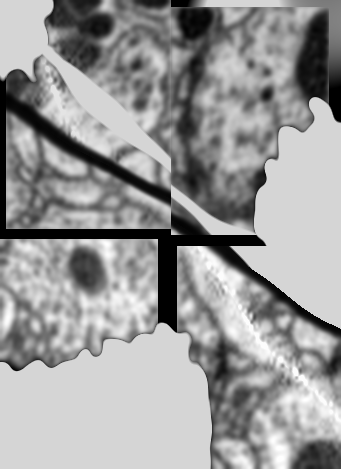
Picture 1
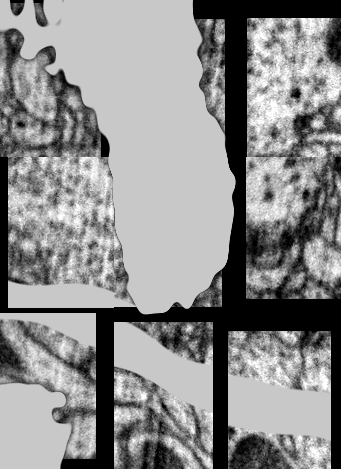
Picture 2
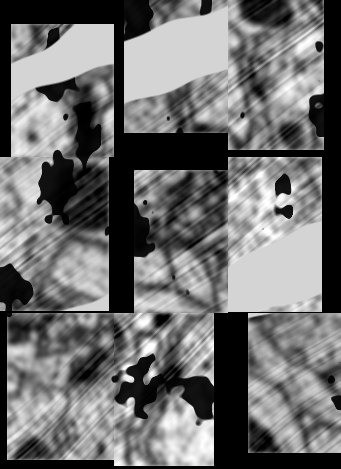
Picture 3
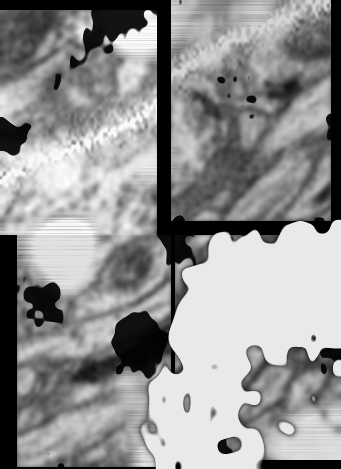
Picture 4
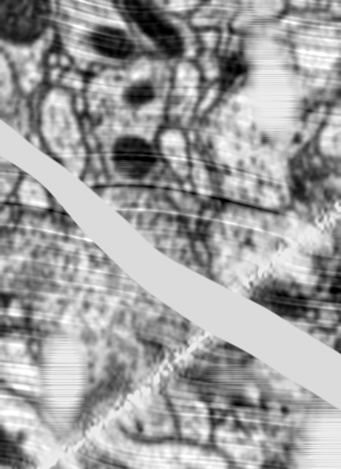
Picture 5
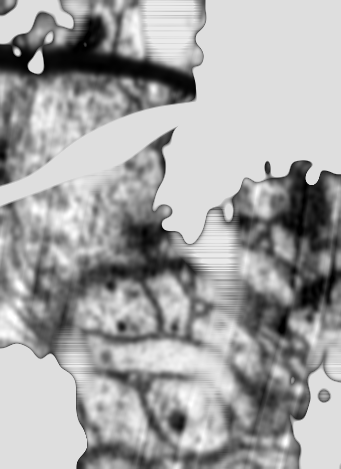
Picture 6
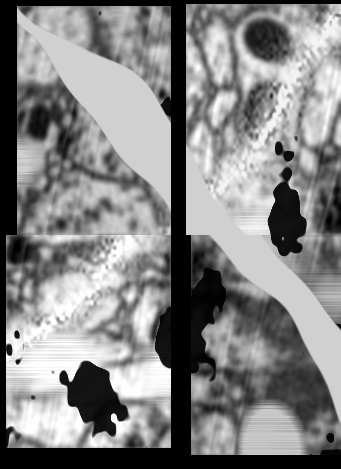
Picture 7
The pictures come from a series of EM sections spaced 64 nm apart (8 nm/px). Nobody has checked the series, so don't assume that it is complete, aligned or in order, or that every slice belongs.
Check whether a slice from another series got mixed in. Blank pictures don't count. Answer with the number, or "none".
4

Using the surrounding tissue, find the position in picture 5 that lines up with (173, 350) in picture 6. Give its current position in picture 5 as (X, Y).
(190, 453)

